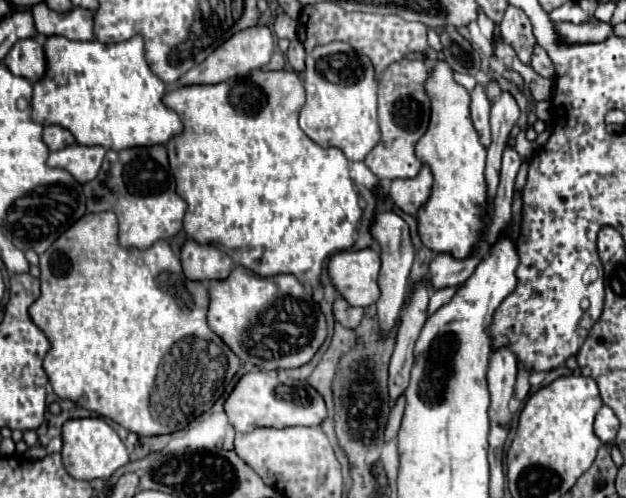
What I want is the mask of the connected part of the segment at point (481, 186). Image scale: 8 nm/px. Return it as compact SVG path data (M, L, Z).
M435 61L433 73L427 79L427 95L431 97L431 121L427 133L419 139L415 145L415 155L431 167L433 171L433 191L425 207L417 213L419 223L419 237L425 247L437 253L447 253L455 259L467 259L475 249L477 243L485 231L483 217L489 215L489 199L487 199L487 181L485 181L485 153L487 149L479 141L479 135L473 127L471 115L469 115L469 91L455 83L453 71L445 61Z

